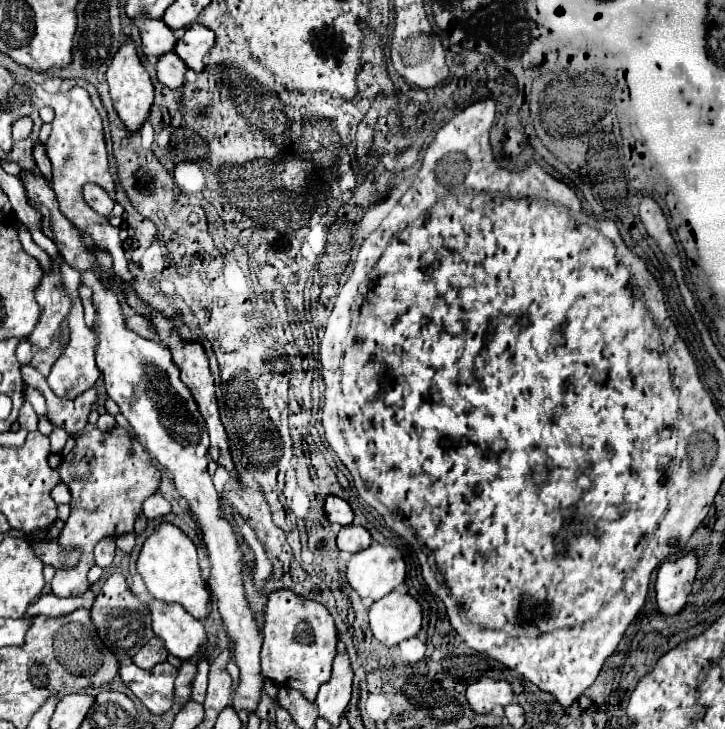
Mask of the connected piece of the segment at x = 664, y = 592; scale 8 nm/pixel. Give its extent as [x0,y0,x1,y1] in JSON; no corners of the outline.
[656,550,698,614]

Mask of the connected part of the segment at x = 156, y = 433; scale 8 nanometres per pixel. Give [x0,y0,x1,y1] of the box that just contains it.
[82,270,264,712]

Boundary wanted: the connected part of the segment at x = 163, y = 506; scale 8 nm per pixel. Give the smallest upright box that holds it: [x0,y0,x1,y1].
[142,494,170,520]

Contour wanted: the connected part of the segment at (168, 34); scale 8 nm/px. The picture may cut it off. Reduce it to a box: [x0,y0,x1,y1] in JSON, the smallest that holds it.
[140,20,176,56]

